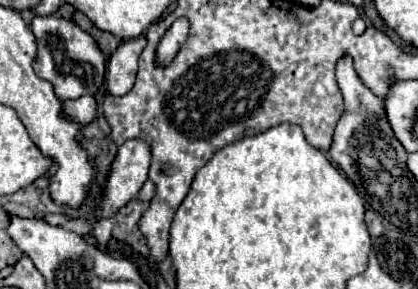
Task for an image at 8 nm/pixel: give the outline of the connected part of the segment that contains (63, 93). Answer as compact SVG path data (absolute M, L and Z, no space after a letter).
M37 16L31 20L31 32L37 40L37 56L35 56L35 72L53 84L59 100L79 98L83 94L97 94L105 78L105 56L97 42L81 30L73 20L61 16Z

